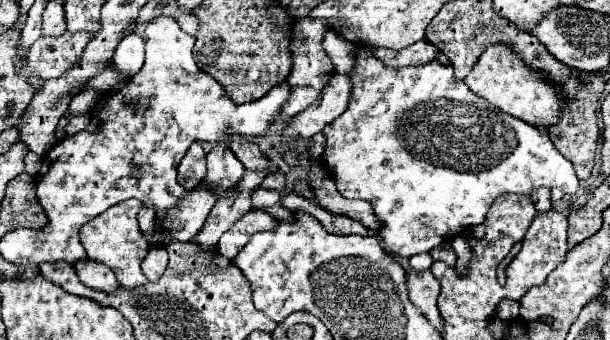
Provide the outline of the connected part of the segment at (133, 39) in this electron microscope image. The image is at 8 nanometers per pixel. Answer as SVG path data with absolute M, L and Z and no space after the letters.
M137 33L127 35L125 41L117 45L113 55L115 69L129 77L133 77L141 69L143 61L145 61L145 41Z

